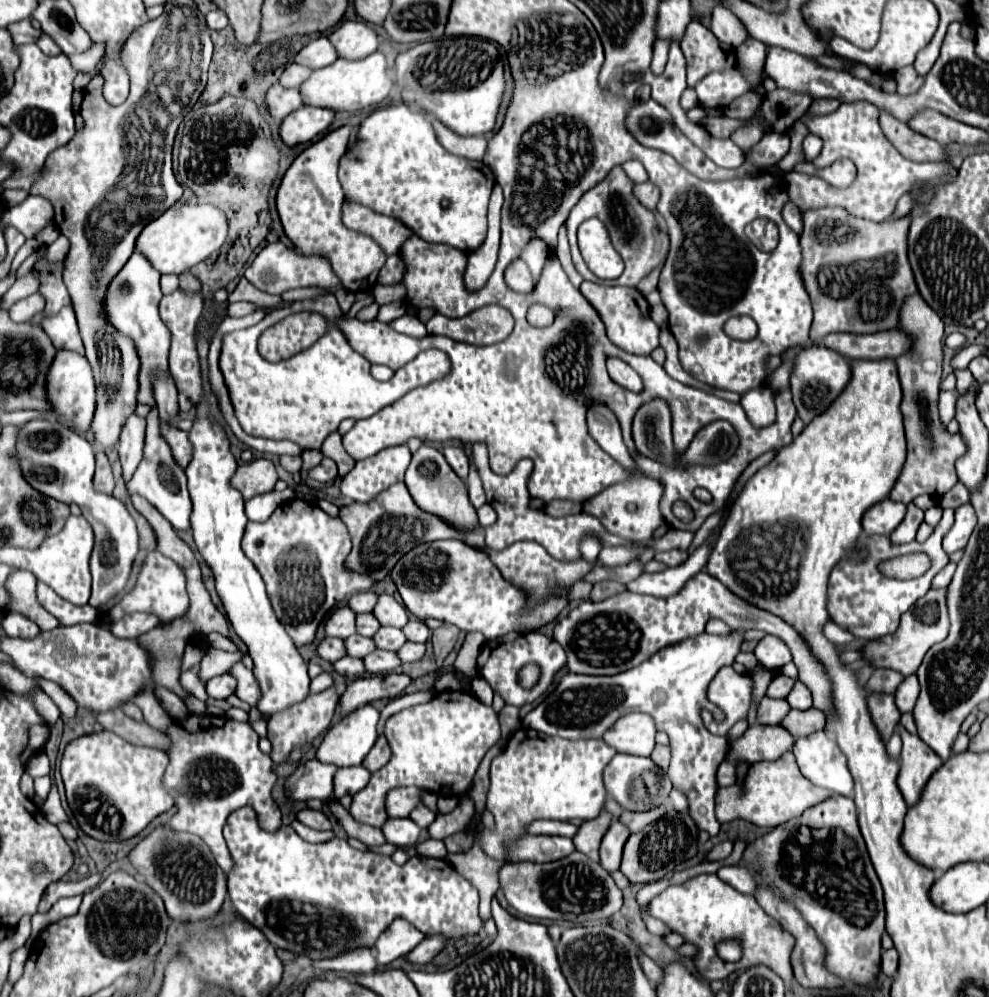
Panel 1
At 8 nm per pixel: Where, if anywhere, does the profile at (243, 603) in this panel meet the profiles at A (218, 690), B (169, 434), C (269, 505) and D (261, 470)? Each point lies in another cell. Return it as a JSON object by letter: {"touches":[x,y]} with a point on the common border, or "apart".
{"A":"apart","B":{"touches":[191,450]},"C":{"touches":[245,511]},"D":{"touches":[234,487]}}

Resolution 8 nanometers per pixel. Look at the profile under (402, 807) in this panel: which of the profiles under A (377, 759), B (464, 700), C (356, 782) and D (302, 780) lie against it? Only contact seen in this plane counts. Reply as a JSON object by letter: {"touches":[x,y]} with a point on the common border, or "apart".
{"A":"apart","B":{"touches":[391,790]},"C":"apart","D":"apart"}

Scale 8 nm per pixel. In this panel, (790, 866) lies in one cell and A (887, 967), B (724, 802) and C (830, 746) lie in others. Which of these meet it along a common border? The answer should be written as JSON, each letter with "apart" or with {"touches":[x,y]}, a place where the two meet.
{"A":{"touches":[879,962]},"B":{"touches":[803,812]},"C":{"touches":[843,795]}}

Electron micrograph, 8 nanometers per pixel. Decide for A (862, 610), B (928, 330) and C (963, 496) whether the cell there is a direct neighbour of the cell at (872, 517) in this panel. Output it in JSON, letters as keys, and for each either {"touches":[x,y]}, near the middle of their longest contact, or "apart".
{"A":{"touches":[876,534]},"B":{"touches":[897,501]},"C":"apart"}

